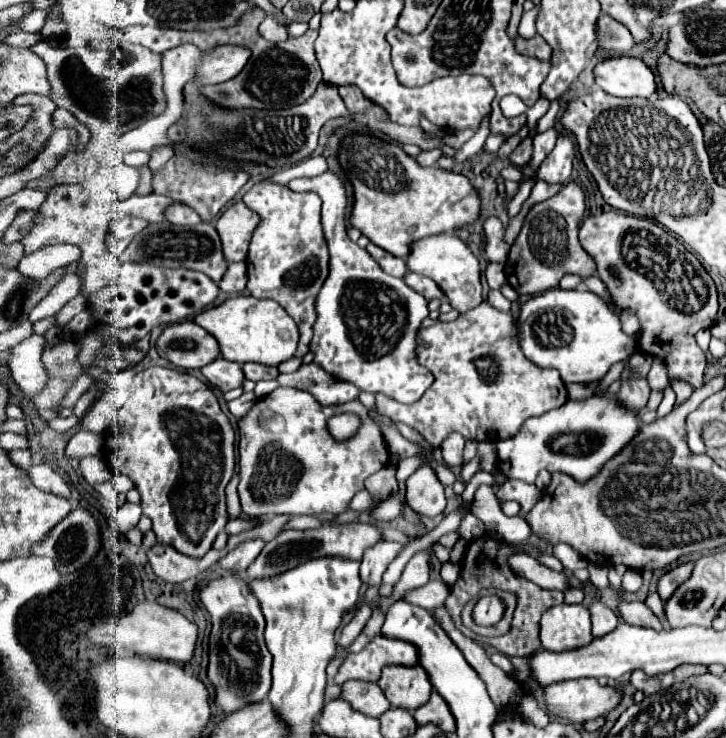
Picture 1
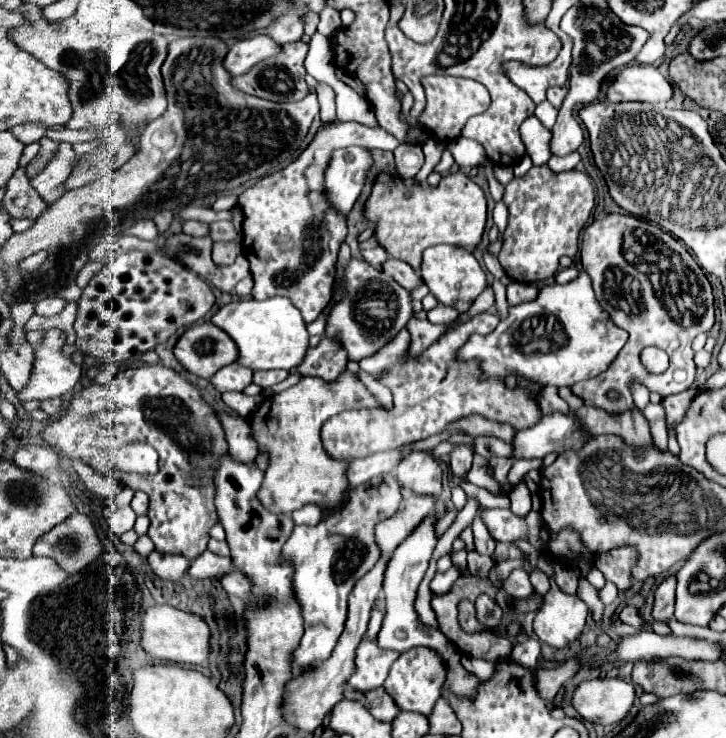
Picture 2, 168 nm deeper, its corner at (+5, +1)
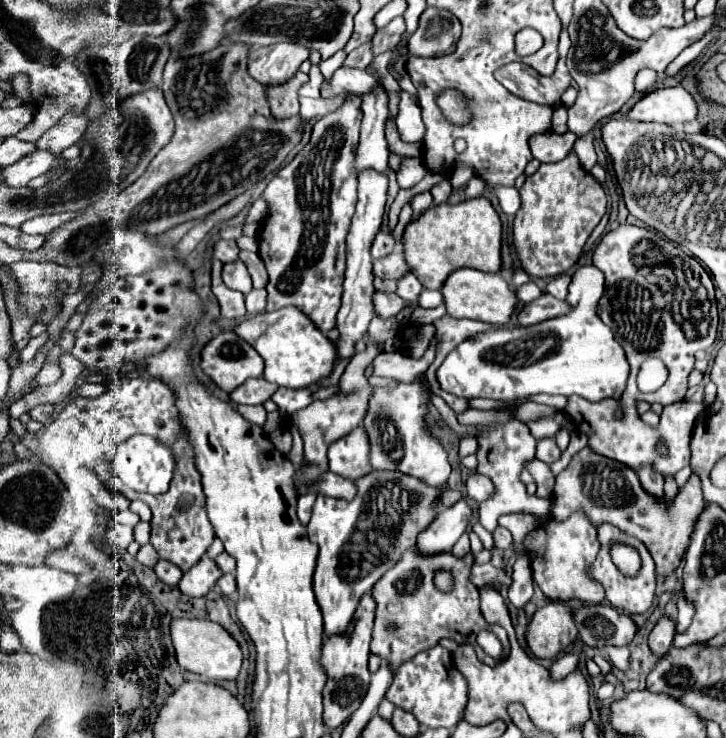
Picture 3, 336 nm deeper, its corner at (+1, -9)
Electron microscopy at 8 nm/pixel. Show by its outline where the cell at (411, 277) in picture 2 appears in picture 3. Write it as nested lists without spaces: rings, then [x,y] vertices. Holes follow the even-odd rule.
[[[395,246],[393,248],[393,254],[381,258],[381,260],[375,260],[373,262],[373,274],[379,276],[379,278],[391,278],[391,280],[399,280],[401,276],[405,276],[409,272],[409,266],[405,262],[405,256],[403,256],[403,248],[401,246]]]

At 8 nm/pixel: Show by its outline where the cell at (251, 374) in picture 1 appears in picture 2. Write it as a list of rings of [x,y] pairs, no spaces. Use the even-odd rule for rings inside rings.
[[[253,372],[253,382],[261,388],[267,388],[267,386],[273,386],[281,380],[285,380],[289,376],[289,372]]]

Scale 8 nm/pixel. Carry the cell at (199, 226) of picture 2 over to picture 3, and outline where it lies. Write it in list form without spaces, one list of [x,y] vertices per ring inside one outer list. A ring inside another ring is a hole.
[[[219,240],[215,244],[215,250],[213,250],[215,258],[221,260],[221,262],[237,262],[239,260],[239,248],[235,244],[235,240]]]

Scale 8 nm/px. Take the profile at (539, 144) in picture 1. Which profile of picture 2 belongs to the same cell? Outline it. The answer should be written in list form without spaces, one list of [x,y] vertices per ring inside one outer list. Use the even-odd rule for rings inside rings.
[[[545,100],[545,102],[541,102],[541,104],[535,108],[535,116],[539,118],[539,122],[541,122],[545,128],[553,128],[555,118],[557,118],[557,110]]]

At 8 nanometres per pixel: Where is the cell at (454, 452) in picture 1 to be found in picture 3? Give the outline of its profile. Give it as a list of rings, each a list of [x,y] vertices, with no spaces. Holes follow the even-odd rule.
[[[471,474],[467,478],[467,496],[475,502],[485,502],[485,498],[493,496],[493,482],[481,474]]]

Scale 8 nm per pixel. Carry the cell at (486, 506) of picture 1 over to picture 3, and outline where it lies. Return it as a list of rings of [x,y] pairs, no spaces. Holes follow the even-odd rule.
[[[497,526],[495,532],[493,532],[493,542],[495,542],[495,548],[499,548],[499,550],[507,550],[507,548],[511,546],[511,542],[513,542],[511,532],[505,530],[505,528],[501,528],[501,526]]]

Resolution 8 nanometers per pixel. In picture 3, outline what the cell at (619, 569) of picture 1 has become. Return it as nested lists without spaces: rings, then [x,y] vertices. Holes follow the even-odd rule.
[[[549,602],[539,608],[525,630],[527,648],[535,658],[555,658],[577,638],[571,608],[563,602]]]

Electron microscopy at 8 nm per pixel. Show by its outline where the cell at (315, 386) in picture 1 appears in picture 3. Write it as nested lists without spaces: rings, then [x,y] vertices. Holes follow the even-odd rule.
[[[361,170],[359,172],[359,202],[357,202],[357,212],[353,216],[353,226],[347,236],[347,272],[345,272],[343,306],[337,314],[337,330],[341,332],[341,338],[337,342],[339,358],[351,356],[355,352],[353,344],[363,338],[363,332],[367,332],[367,326],[375,314],[375,310],[373,310],[373,294],[375,294],[373,280],[375,280],[375,276],[371,272],[373,260],[371,260],[369,248],[371,248],[371,242],[383,222],[387,188],[389,188],[389,180],[387,180],[385,172],[377,172],[377,170]]]

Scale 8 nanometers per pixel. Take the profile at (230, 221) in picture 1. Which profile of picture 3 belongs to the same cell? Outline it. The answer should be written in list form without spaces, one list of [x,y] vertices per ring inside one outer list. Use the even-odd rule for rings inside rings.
[[[233,262],[233,264],[225,264],[223,266],[223,282],[233,288],[239,290],[241,294],[249,294],[251,292],[251,278],[247,272],[247,266],[243,262]]]

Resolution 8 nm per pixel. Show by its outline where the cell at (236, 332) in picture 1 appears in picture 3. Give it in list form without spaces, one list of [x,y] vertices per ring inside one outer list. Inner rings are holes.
[[[289,306],[275,312],[261,312],[241,320],[235,332],[245,338],[265,360],[265,380],[285,388],[315,388],[323,378],[329,378],[337,364],[337,346],[321,332],[301,310]]]

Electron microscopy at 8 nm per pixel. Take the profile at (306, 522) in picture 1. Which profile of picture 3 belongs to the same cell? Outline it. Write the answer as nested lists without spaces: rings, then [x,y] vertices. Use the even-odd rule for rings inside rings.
[[[305,494],[305,498],[299,498],[299,504],[297,504],[297,514],[299,514],[299,520],[301,524],[307,524],[309,518],[311,518],[311,508],[315,504],[315,494]]]

